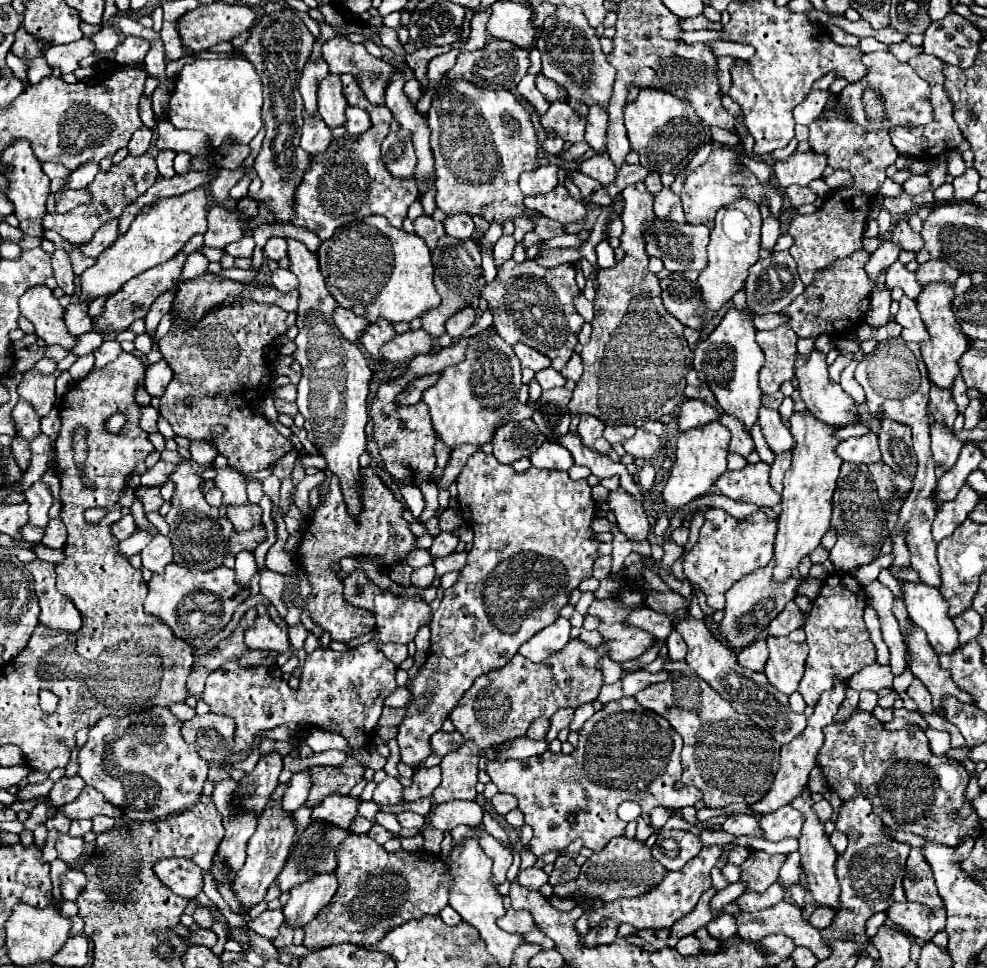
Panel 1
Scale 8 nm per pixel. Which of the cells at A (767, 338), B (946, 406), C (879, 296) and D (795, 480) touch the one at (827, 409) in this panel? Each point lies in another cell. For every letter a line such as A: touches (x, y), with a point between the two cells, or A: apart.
A: touches (794, 367)
B: apart
C: apart
D: touches (820, 420)

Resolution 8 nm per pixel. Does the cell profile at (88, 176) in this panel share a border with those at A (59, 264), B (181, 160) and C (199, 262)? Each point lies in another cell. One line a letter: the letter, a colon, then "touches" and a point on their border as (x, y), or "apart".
A: apart
B: apart
C: apart

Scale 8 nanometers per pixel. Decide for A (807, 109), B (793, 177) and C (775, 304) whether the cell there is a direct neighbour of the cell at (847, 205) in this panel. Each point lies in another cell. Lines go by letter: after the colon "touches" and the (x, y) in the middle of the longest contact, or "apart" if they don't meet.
A: touches (816, 118)
B: touches (821, 154)
C: touches (796, 267)

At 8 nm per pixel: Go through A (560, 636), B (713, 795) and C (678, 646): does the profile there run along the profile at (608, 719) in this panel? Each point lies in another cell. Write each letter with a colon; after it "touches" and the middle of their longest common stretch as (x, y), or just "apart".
A: apart
B: touches (671, 726)
C: apart

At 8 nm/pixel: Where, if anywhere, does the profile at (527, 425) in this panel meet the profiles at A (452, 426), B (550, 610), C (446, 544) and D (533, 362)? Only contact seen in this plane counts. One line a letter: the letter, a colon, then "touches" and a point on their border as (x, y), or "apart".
A: touches (497, 431)
B: touches (499, 461)
C: apart
D: apart

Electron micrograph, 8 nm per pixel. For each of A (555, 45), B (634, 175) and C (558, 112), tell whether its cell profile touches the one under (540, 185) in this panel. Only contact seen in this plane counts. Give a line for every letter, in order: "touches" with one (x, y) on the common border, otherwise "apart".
A: apart
B: apart
C: apart

